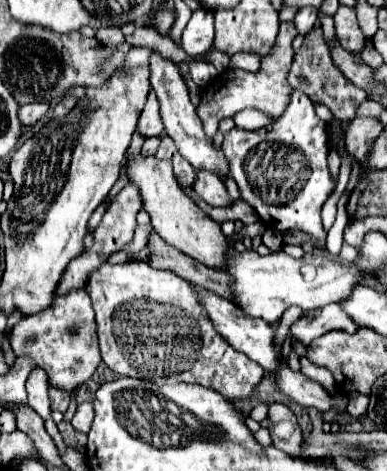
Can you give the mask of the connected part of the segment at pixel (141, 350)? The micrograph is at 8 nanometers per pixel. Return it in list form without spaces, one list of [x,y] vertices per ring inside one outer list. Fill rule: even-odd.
[[[125,261],[119,265],[103,263],[97,267],[87,283],[85,291],[93,301],[93,309],[97,315],[97,331],[99,331],[99,349],[105,365],[119,375],[145,379],[161,385],[171,383],[199,383],[209,389],[219,391],[229,401],[253,397],[257,383],[263,377],[263,369],[253,363],[247,355],[235,351],[211,325],[207,313],[197,301],[197,295],[191,287],[175,275],[173,271],[153,269],[147,261]]]

